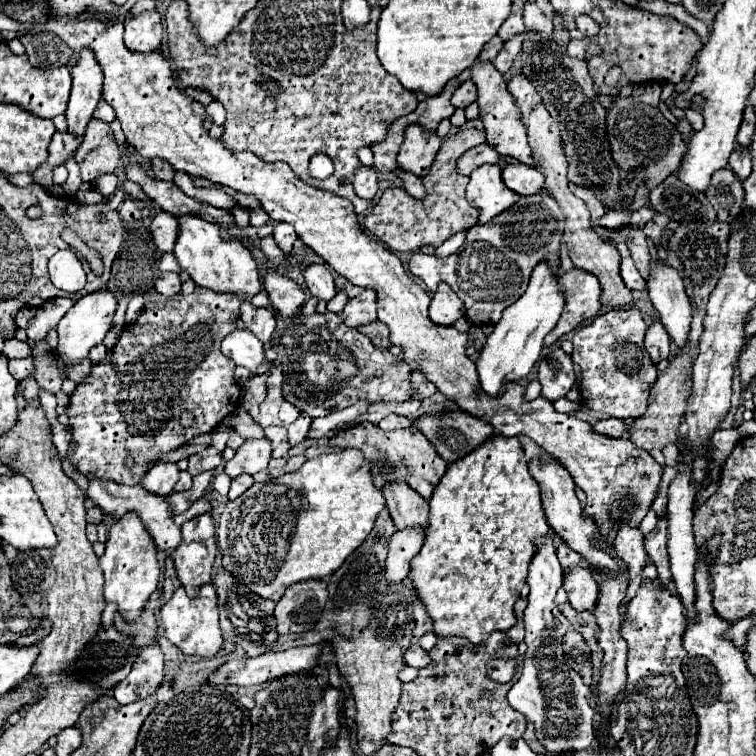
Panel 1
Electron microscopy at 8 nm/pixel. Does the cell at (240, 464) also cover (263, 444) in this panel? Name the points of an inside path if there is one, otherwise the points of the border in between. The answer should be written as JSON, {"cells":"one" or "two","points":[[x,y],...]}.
{"cells":"one","points":[[240,458]]}

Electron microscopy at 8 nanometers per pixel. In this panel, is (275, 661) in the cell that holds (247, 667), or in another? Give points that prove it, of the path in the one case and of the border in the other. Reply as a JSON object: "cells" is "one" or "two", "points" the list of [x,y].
{"cells":"one","points":[[261,663]]}

